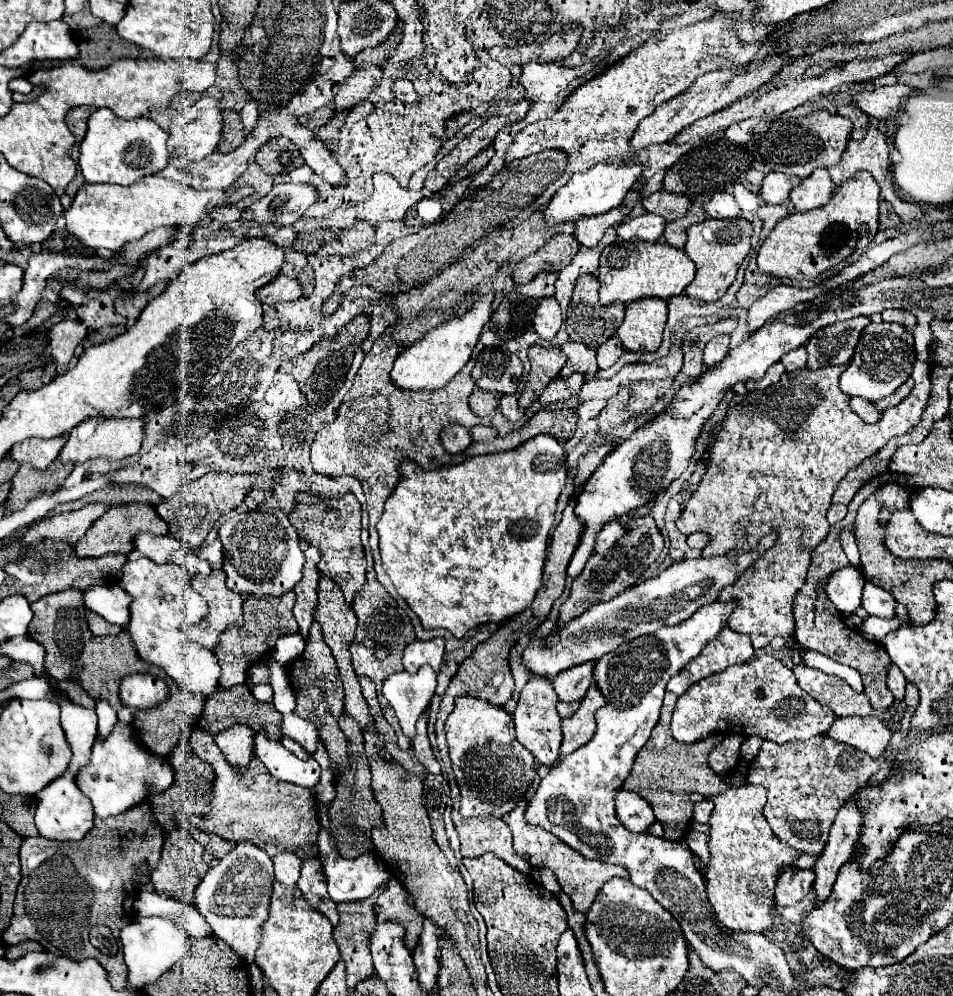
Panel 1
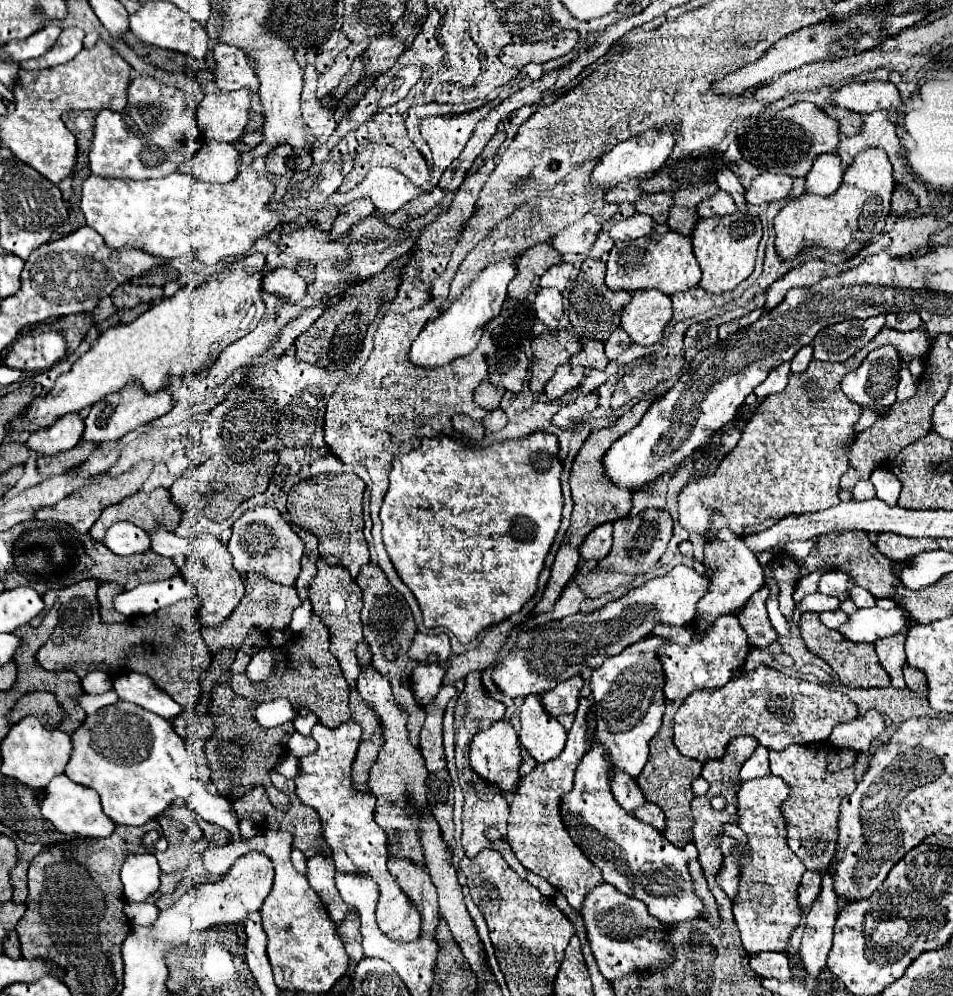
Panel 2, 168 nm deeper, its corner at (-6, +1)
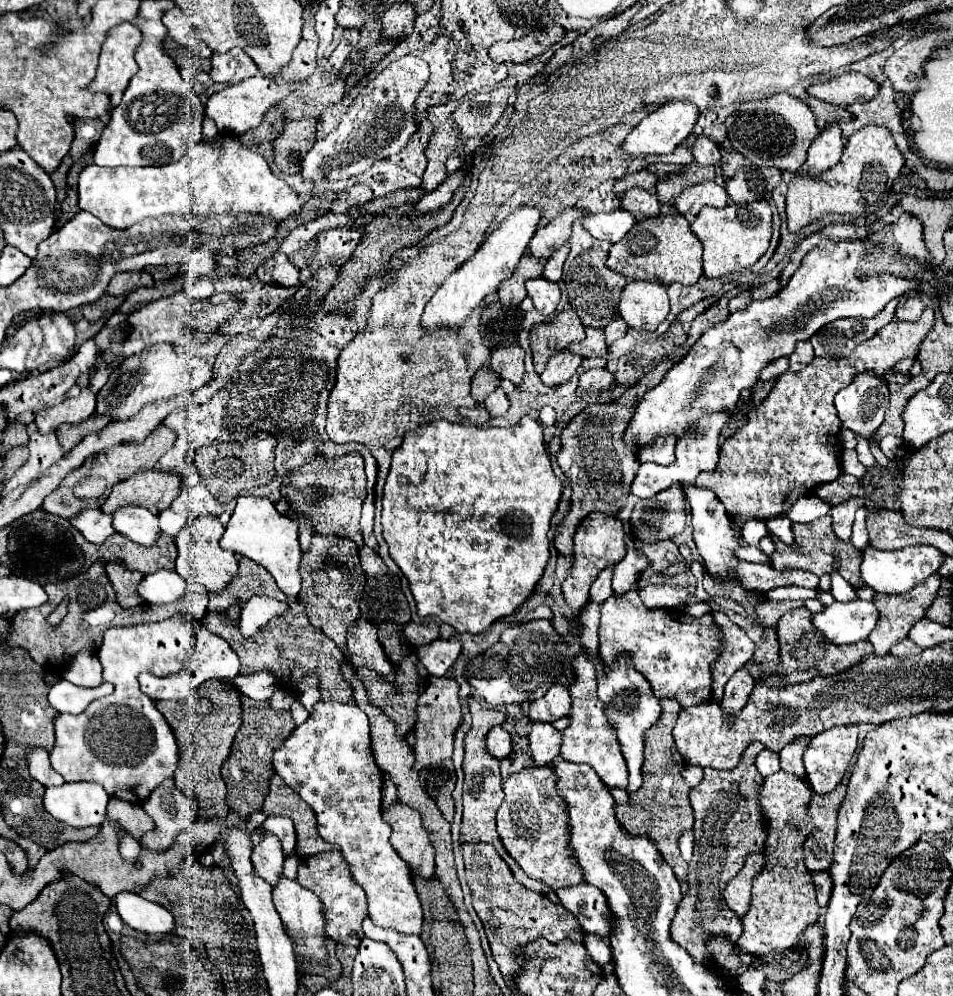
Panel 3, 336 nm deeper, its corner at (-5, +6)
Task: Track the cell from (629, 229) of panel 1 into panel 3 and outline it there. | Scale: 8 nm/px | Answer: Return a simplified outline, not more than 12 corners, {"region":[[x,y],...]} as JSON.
{"region":[[625,210],[587,214],[597,240],[619,242],[635,224]]}

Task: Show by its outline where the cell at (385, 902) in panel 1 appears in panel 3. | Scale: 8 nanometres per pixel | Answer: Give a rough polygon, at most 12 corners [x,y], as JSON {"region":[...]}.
{"region":[[401,802],[383,812],[391,846],[429,880],[433,846],[421,814]]}

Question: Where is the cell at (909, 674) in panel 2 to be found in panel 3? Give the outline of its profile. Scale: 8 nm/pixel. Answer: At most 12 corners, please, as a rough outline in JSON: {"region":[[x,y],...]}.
{"region":[[903,640],[891,648],[897,658],[919,654],[921,648],[911,640]]}

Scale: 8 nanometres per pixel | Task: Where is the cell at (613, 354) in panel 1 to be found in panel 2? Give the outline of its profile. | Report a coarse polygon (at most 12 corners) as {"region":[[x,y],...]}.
{"region":[[622,327],[604,343],[608,359],[616,359],[630,347]]}

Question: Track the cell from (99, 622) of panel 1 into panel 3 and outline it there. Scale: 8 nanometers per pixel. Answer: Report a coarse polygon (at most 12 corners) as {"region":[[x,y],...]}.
{"region":[[107,564],[119,606],[135,608],[143,602],[135,592],[143,578],[123,564]]}

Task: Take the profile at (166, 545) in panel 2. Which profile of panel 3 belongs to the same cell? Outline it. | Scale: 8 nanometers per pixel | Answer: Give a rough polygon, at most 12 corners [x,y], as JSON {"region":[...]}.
{"region":[[141,506],[113,512],[119,534],[153,546],[159,516]]}

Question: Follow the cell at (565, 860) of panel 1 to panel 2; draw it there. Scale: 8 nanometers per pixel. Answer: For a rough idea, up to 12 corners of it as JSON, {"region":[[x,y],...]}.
{"region":[[580,699],[564,751],[520,777],[508,833],[516,859],[574,909],[602,883],[560,815],[590,749]]}

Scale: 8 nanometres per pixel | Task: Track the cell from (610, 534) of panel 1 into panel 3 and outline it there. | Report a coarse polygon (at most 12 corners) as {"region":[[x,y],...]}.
{"region":[[589,514],[573,536],[573,568],[563,582],[571,610],[625,554],[619,518]]}

